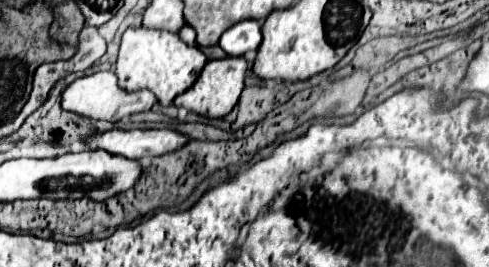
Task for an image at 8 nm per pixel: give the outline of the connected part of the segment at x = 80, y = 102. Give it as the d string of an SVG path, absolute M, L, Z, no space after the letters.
M99 71L99 73L91 73L85 77L75 79L73 83L69 83L65 87L65 91L61 93L61 107L65 111L89 117L89 119L103 119L103 121L119 121L127 115L135 115L141 111L149 111L155 103L155 95L147 89L137 91L137 93L127 93L117 85L117 77L113 71Z

